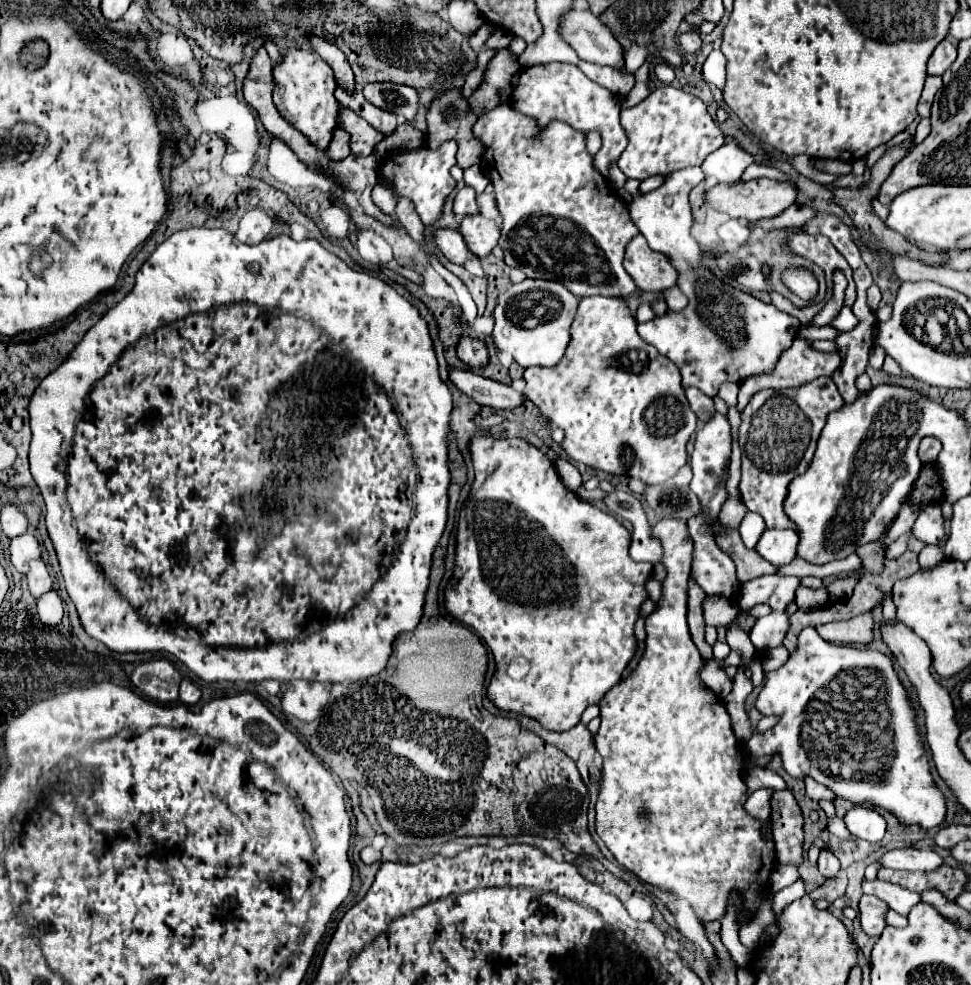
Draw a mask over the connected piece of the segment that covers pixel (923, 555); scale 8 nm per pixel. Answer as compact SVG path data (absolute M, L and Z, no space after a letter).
M925 545L923 551L919 553L919 565L921 569L931 569L931 567L937 567L945 561L945 555L943 555L943 549L937 547L937 545Z

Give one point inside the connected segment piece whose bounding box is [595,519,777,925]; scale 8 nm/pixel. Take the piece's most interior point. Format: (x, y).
(670, 808)

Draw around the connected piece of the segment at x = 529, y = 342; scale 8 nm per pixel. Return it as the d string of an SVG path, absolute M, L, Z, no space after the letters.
M525 279L509 287L497 301L495 307L495 345L499 351L511 353L521 367L531 365L557 365L565 355L571 341L569 327L575 319L579 297L575 297L565 285L549 279Z

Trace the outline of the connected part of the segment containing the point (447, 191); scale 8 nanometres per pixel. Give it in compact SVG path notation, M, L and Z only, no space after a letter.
M445 141L445 145L441 145L439 149L417 147L411 151L401 151L401 153L389 155L389 157L385 157L385 161L379 167L379 179L383 183L387 183L397 195L411 199L421 221L425 225L433 225L443 213L445 199L451 195L451 191L457 185L449 173L449 169L455 165L455 153L457 153L457 143Z

